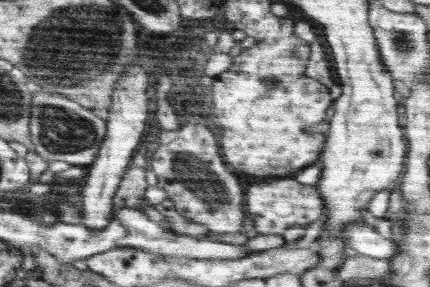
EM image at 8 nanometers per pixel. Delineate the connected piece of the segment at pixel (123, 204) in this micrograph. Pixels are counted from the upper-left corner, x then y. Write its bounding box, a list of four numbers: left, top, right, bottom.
[111,166,148,219]

